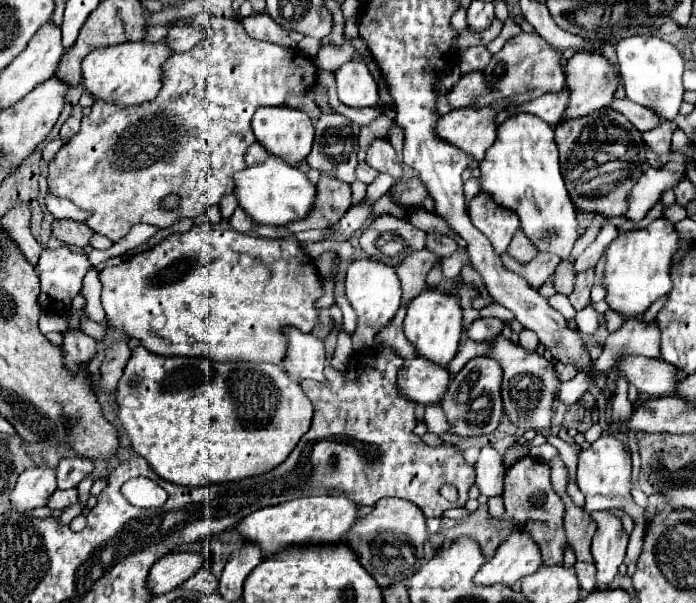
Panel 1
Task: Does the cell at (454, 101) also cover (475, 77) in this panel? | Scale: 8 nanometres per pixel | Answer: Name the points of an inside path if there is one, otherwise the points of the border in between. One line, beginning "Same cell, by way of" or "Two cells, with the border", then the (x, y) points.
Same cell, by way of (468, 91)

